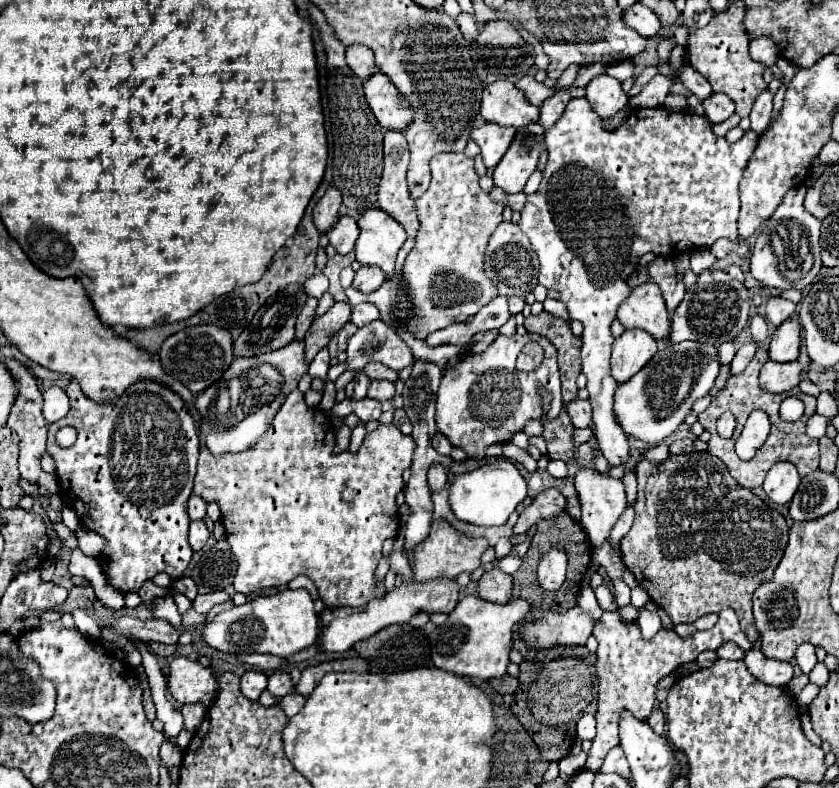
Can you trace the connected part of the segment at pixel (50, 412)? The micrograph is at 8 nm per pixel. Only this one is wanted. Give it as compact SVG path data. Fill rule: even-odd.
M51 387L43 393L43 415L47 419L47 423L55 423L59 419L63 419L69 413L69 397L65 395L63 389L59 387Z

